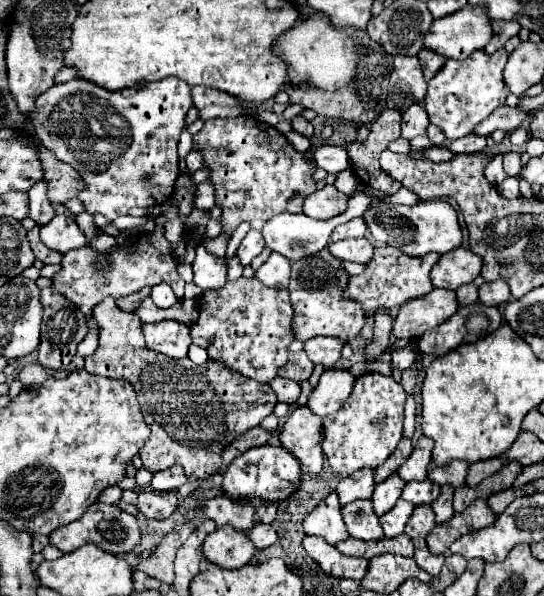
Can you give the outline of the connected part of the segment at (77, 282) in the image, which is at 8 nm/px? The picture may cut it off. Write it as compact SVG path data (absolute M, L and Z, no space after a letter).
M163 214L155 216L155 222L157 222L155 232L131 238L131 242L127 242L125 246L119 246L119 248L111 250L111 254L109 254L111 268L109 270L97 272L93 262L99 256L89 246L83 246L83 248L77 248L77 250L71 250L69 254L65 254L63 262L61 262L63 268L53 278L53 290L63 294L67 300L71 300L85 316L91 316L93 306L97 302L101 302L101 298L105 298L105 296L121 298L121 296L129 296L129 294L141 290L143 286L155 286L155 284L161 284L161 282L169 284L177 298L183 298L185 280L175 270L177 262L173 258L173 246L167 242L167 238L163 234L165 216Z

